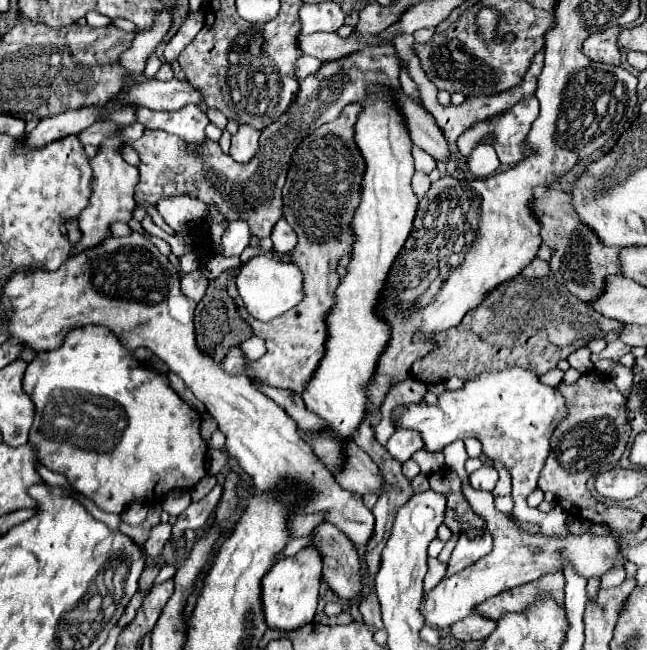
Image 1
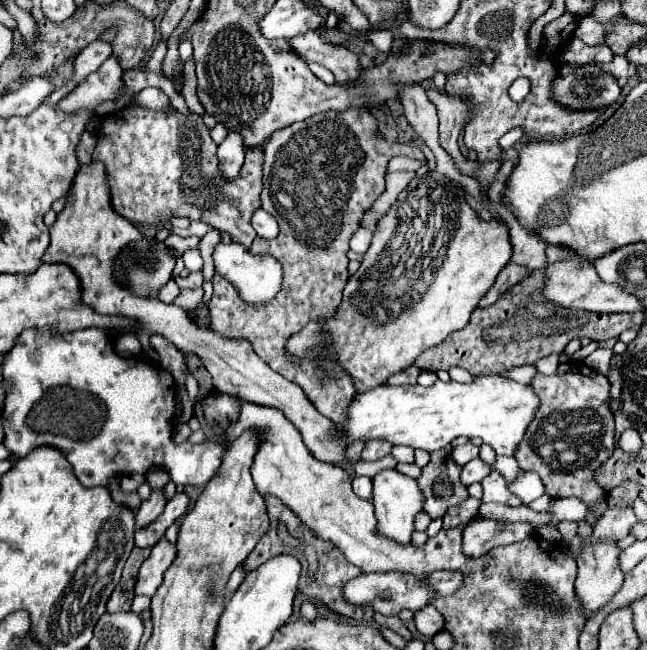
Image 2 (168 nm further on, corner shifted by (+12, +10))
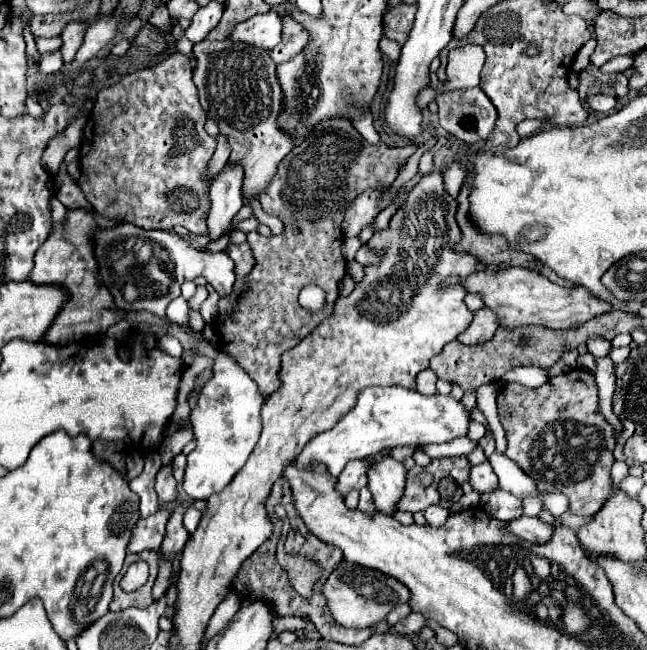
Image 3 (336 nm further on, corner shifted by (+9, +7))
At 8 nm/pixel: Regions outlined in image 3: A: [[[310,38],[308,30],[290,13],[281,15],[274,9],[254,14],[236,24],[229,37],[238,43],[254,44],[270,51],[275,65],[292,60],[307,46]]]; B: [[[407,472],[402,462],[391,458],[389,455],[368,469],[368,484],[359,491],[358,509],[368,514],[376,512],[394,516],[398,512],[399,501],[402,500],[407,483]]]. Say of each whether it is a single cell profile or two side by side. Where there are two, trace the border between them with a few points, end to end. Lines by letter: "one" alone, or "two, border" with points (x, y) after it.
A: two, border (283, 15), (282, 37), (270, 51)
B: two, border (367, 486), (371, 499), (377, 511)

